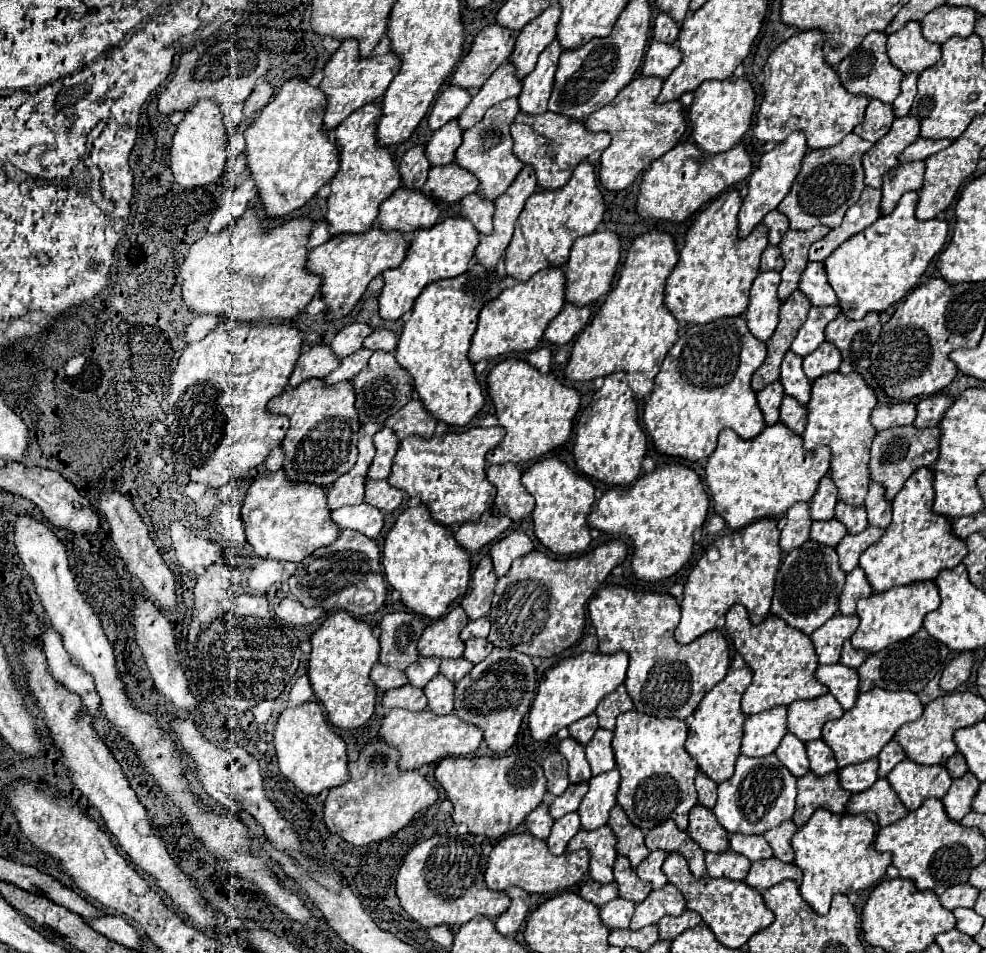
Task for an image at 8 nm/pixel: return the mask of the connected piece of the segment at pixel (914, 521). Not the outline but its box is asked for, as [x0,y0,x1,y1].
[859,468,967,592]

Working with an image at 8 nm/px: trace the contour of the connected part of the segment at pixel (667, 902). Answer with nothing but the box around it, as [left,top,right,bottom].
[631,884,685,930]

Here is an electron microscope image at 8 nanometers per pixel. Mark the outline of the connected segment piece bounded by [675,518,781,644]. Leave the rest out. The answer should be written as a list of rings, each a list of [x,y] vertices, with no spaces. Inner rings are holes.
[[[771,518],[757,520],[741,530],[735,530],[715,540],[715,548],[719,550],[719,560],[711,564],[703,556],[685,582],[683,600],[681,600],[681,622],[675,628],[675,640],[679,644],[691,644],[705,632],[713,630],[715,622],[733,604],[745,606],[749,620],[753,624],[765,620],[773,596],[775,574],[781,562],[781,548],[777,540],[779,540],[779,528],[777,522]]]

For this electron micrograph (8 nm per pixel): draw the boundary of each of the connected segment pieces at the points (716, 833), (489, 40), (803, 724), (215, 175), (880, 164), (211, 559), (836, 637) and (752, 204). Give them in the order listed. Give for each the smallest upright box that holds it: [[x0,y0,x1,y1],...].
[[687,804,729,852],[449,24,517,92],[787,694,841,742],[171,100,227,188],[863,116,919,188],[170,522,221,572],[811,616,857,664],[739,132,807,238]]

